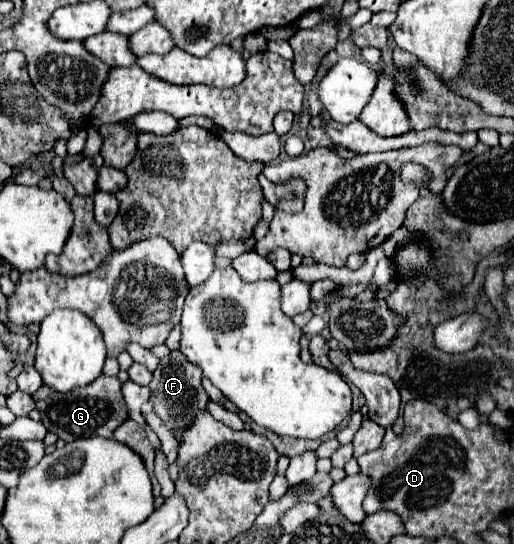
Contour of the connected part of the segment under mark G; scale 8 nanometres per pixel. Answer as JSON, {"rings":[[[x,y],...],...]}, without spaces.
{"rings":[[[101,375],[97,381],[93,381],[87,387],[79,387],[73,389],[67,395],[57,395],[51,387],[43,385],[39,387],[35,393],[35,405],[43,415],[43,425],[47,427],[47,431],[55,433],[59,439],[71,443],[75,439],[81,437],[111,437],[113,431],[125,421],[129,419],[127,413],[127,405],[121,393],[121,381],[117,377],[109,377],[109,385],[107,385],[107,377]]]}

